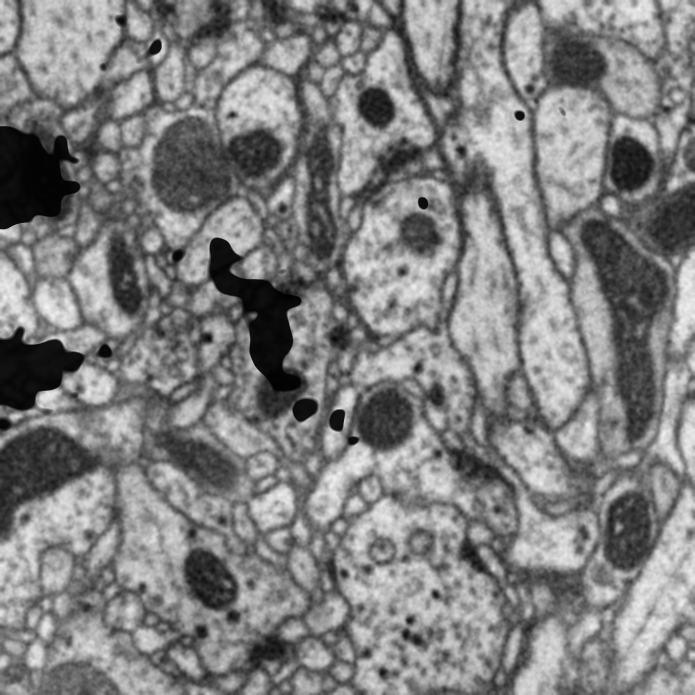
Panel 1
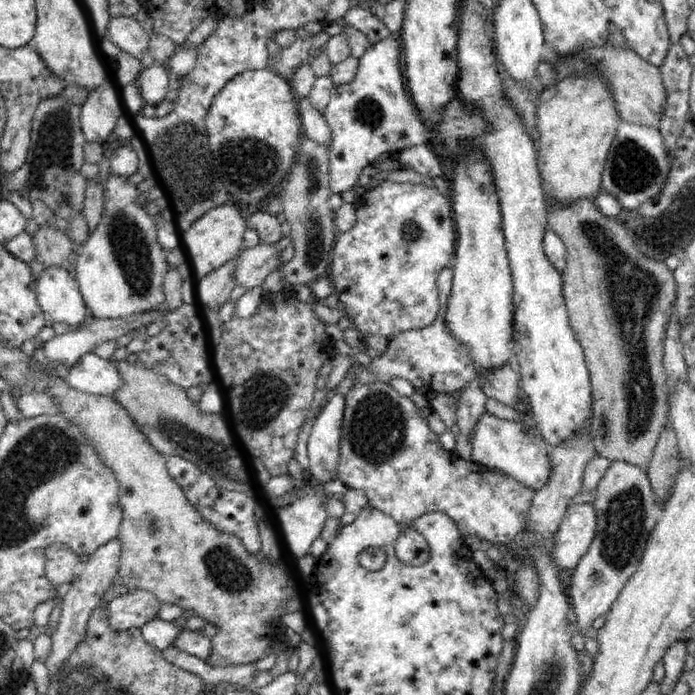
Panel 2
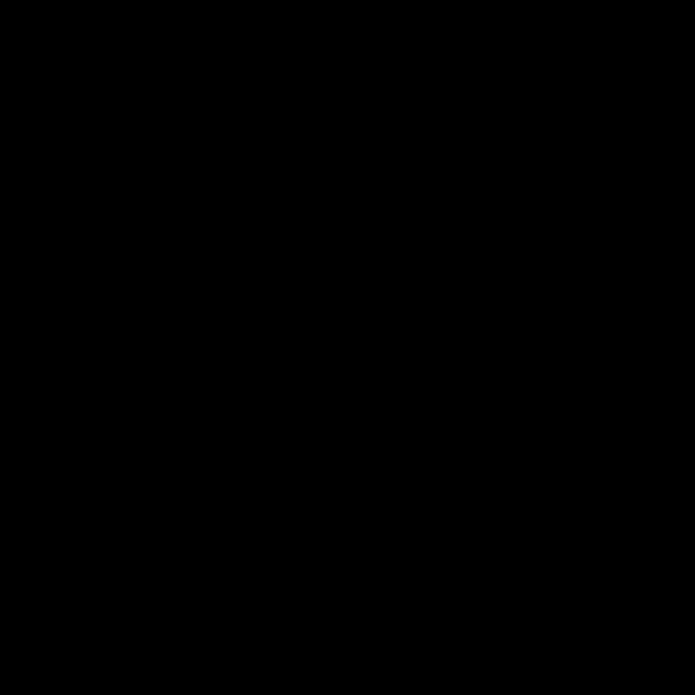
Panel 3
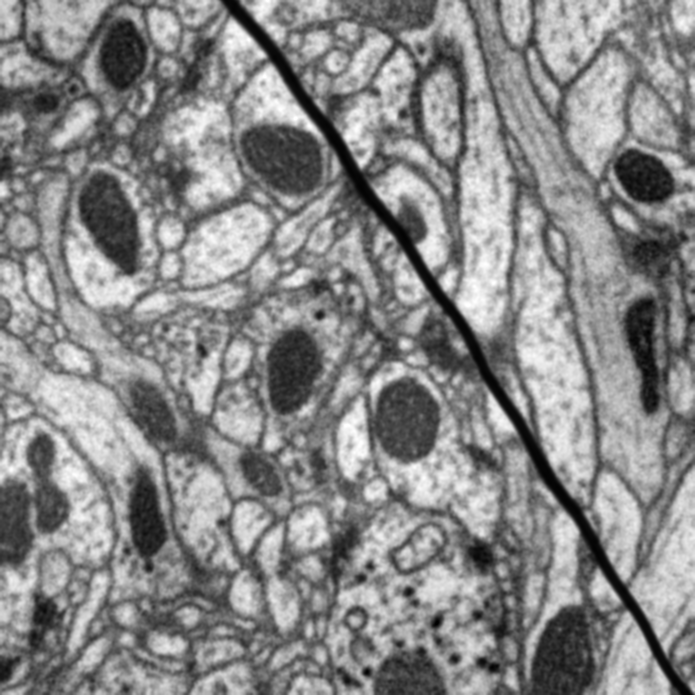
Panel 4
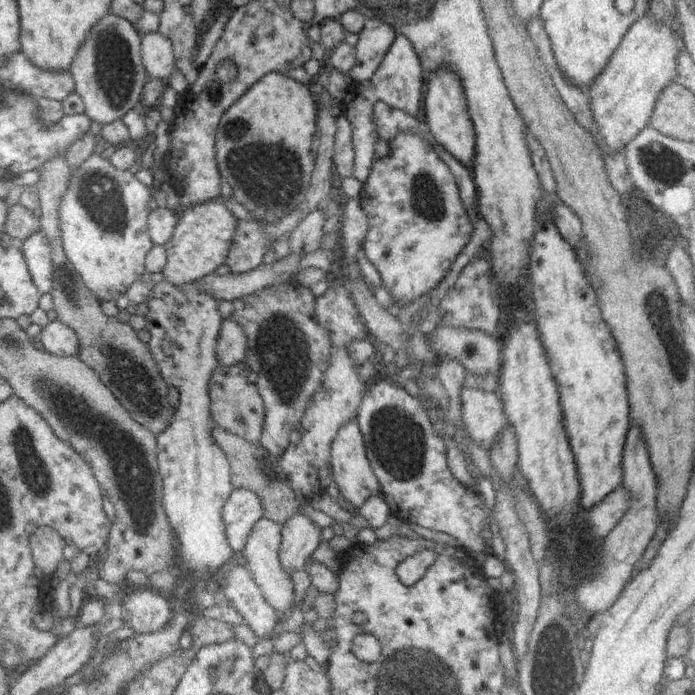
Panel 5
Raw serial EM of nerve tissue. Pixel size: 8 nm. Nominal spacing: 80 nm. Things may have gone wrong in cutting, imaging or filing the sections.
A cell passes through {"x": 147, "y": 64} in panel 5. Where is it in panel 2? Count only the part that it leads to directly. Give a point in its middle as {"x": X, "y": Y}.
{"x": 124, "y": 31}

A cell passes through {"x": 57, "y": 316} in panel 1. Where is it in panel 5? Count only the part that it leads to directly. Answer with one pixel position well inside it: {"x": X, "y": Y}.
{"x": 37, "y": 254}

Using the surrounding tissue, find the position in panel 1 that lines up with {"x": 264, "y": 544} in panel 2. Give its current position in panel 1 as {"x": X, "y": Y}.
{"x": 244, "y": 552}

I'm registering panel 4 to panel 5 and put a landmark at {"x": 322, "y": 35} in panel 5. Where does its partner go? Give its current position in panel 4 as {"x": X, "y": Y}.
{"x": 310, "y": 43}

